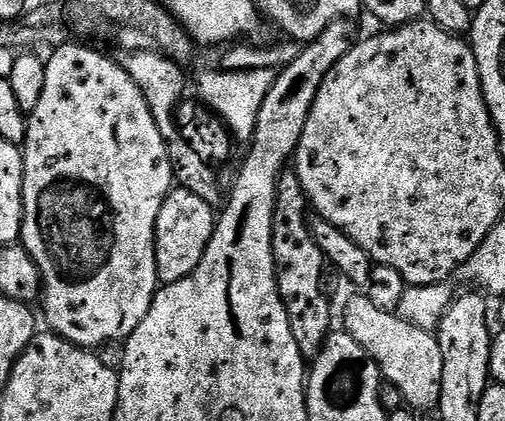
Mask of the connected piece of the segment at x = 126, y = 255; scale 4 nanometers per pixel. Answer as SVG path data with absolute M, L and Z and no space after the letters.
M65 42L55 49L52 57L47 57L46 86L42 86L42 98L38 98L38 106L27 113L28 132L24 135L22 151L24 153L24 222L20 231L19 243L34 258L40 271L42 285L42 320L49 324L51 331L79 348L100 350L103 344L127 342L130 334L138 330L138 322L146 318L152 305L152 299L158 291L156 274L156 223L162 210L164 200L174 187L172 167L166 150L166 142L162 134L158 134L158 126L150 114L150 106L146 102L140 87L126 74L123 63L111 60L92 48L83 48L80 44Z

